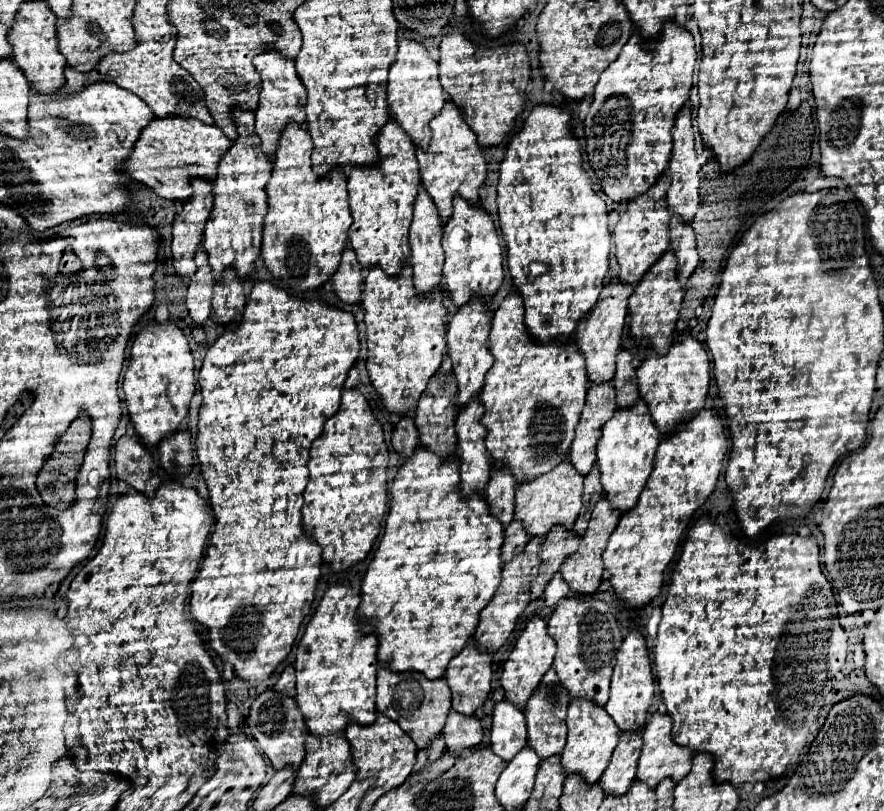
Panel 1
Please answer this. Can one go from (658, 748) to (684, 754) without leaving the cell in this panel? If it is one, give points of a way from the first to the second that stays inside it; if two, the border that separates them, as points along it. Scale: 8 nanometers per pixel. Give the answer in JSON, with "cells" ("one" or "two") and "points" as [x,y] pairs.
{"cells":"one","points":[[671,754]]}

